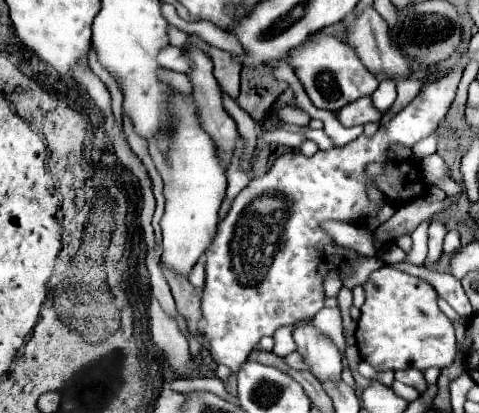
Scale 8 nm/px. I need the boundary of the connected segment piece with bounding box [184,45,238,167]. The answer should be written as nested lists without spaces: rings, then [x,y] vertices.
[[[184,45],[184,51],[190,55],[192,63],[194,63],[194,71],[190,73],[190,79],[194,83],[194,93],[192,93],[192,99],[198,103],[198,115],[200,115],[200,121],[206,129],[206,133],[216,141],[220,153],[222,153],[222,159],[224,159],[224,165],[228,167],[230,165],[230,159],[232,159],[232,151],[234,151],[234,141],[238,137],[238,129],[236,129],[236,123],[234,119],[224,111],[222,107],[222,91],[212,75],[212,61],[210,57],[200,51],[200,49],[192,49],[188,45]]]

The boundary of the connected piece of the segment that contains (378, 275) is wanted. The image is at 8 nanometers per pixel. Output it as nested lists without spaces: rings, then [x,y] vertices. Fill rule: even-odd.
[[[392,267],[374,271],[364,283],[366,301],[356,325],[356,345],[364,361],[376,371],[448,367],[456,357],[456,337],[450,319],[438,309],[436,291],[418,277]]]

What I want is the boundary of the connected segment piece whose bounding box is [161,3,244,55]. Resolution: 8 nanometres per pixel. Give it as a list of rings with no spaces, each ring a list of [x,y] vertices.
[[[161,3],[161,11],[162,15],[166,15],[166,19],[174,27],[178,27],[180,31],[184,31],[188,35],[194,33],[194,35],[202,37],[206,43],[210,43],[210,45],[214,45],[218,49],[224,49],[228,53],[244,55],[244,47],[240,47],[238,39],[232,33],[216,27],[214,23],[208,23],[208,21],[184,21],[178,15],[172,15],[172,5],[168,5],[168,3]]]

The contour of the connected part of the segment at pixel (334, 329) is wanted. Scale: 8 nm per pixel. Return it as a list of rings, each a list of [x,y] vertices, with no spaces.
[[[334,307],[334,309],[322,309],[320,313],[316,313],[318,319],[314,317],[312,323],[316,325],[316,329],[320,329],[324,335],[328,335],[336,347],[340,351],[346,349],[346,343],[344,343],[344,335],[342,335],[342,315],[340,315],[340,309]]]

